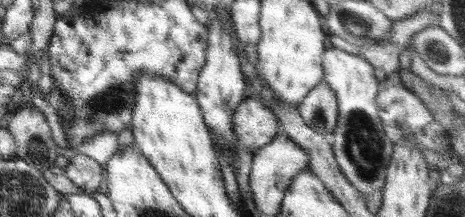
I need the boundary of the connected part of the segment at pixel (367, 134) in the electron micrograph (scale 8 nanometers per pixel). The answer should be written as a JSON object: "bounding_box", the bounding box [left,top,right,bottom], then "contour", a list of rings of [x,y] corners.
{"bounding_box":[322,46,394,199],"contour":[[[329,46],[322,56],[322,64],[324,80],[336,94],[339,107],[336,127],[330,135],[335,159],[351,186],[368,199],[373,192],[384,187],[394,147],[378,115],[376,97],[379,82],[374,67],[360,56]]]}

